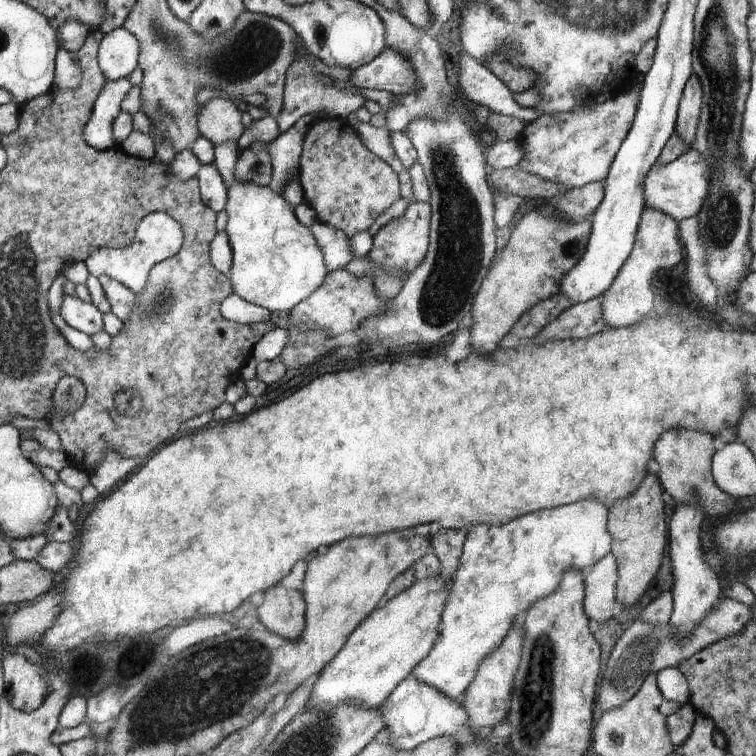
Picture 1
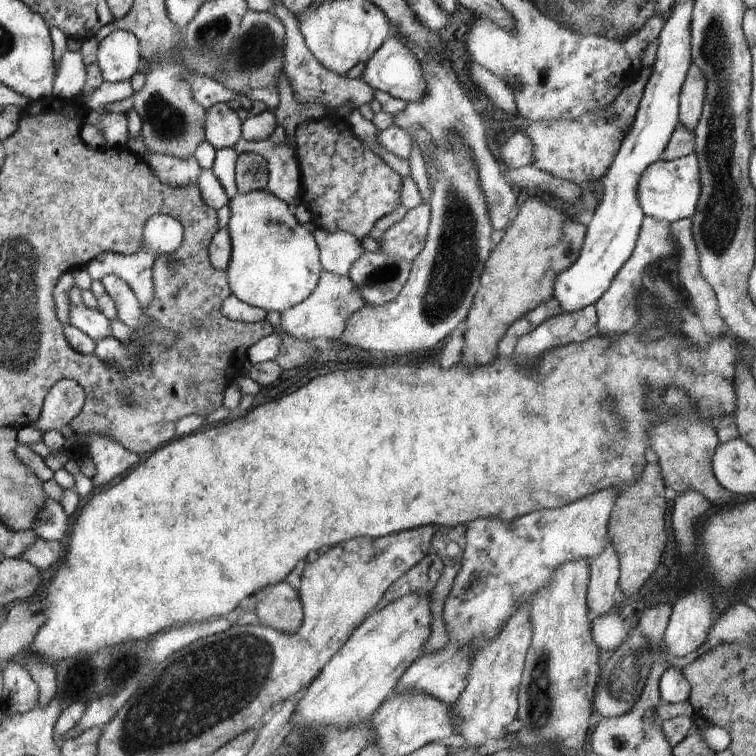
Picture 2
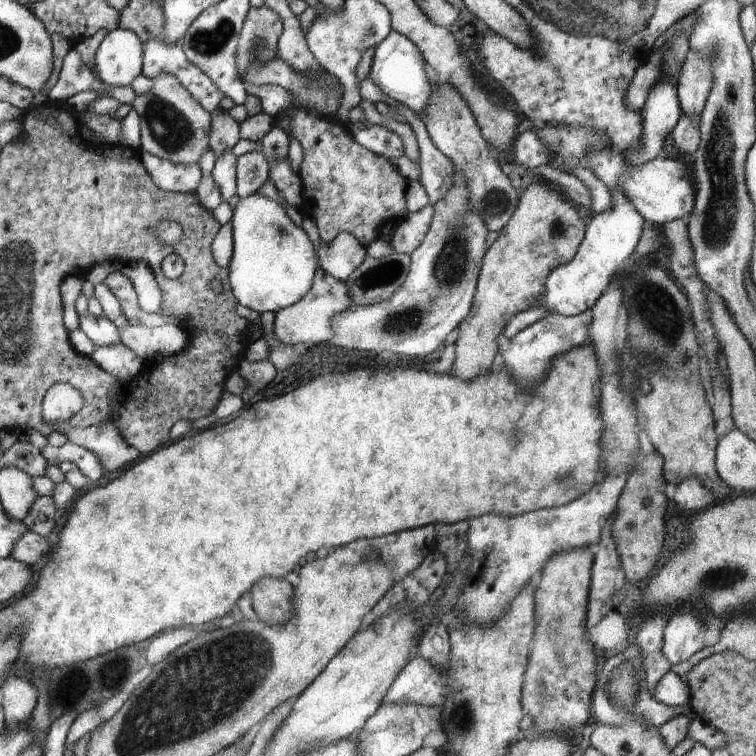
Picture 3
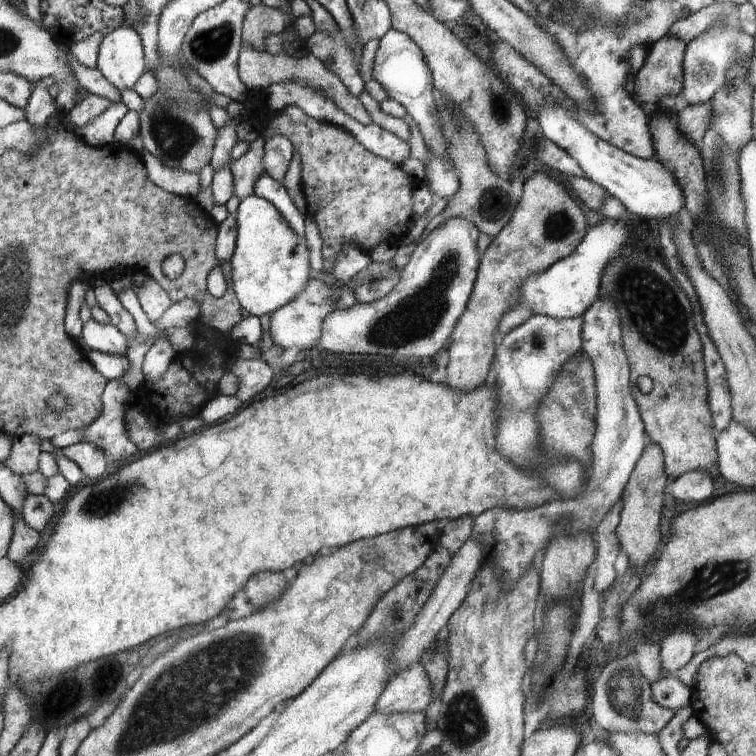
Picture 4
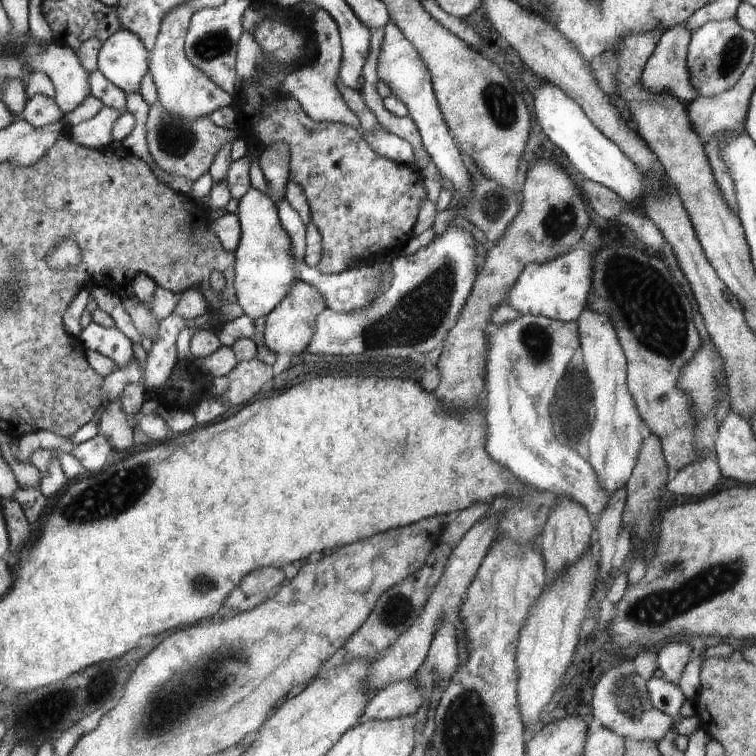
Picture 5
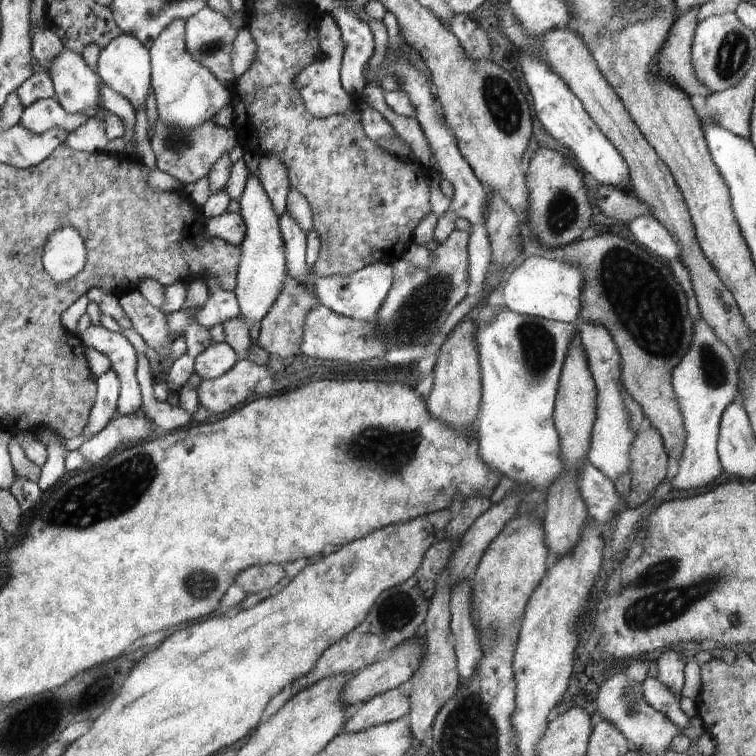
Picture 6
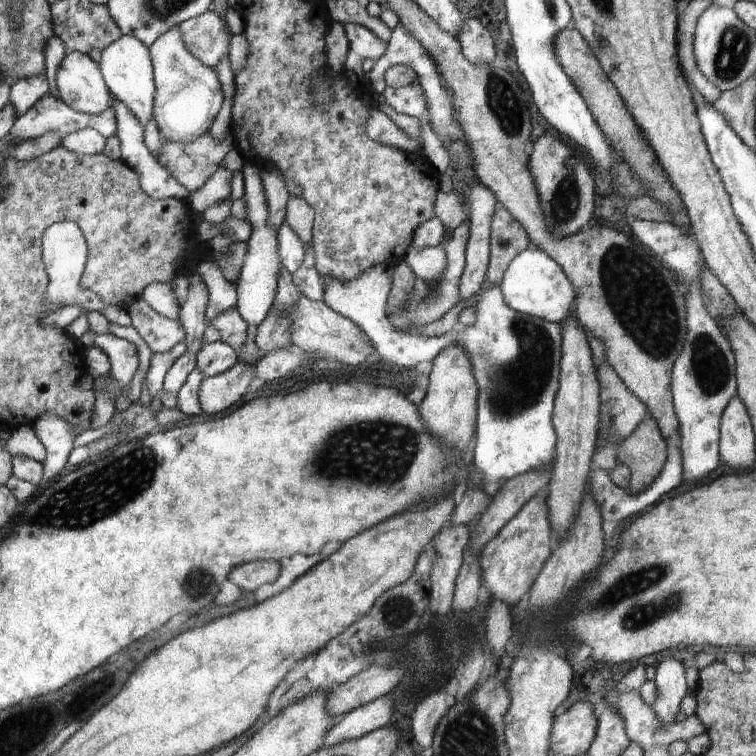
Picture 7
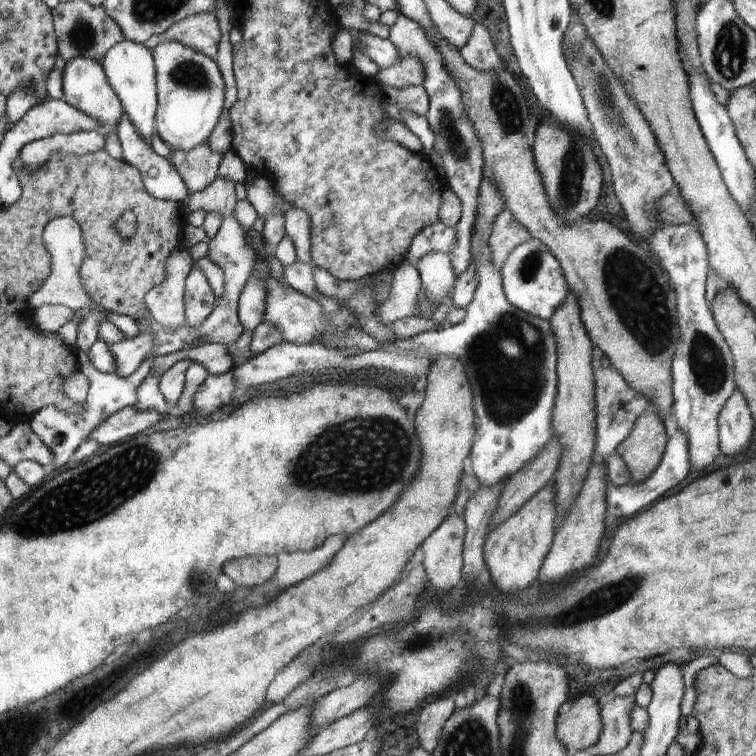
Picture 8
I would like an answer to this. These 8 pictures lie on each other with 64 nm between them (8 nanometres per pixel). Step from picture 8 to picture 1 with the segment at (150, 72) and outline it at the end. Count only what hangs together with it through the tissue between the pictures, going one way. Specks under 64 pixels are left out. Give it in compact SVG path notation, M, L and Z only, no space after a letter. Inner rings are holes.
M123 26L106 33L99 44L97 61L106 80L129 77L139 66L138 39Z

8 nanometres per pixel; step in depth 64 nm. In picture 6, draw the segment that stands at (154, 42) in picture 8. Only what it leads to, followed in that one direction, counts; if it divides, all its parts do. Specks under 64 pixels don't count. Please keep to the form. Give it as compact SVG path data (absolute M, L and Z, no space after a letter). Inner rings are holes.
M209 7L202 8L198 14L194 14L194 16L188 18L184 26L185 48L187 52L190 52L190 56L198 64L202 64L204 68L208 68L228 91L234 89L235 76L232 74L232 68L230 66L230 54L232 54L232 48L234 48L233 45L239 30L236 30L232 26L232 22L224 14L215 12Z

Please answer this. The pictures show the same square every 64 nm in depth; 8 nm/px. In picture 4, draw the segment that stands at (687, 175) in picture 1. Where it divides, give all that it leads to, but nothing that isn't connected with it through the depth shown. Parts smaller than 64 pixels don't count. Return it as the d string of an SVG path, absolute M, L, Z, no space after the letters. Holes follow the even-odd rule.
M553 101L543 105L537 119L544 136L566 151L590 180L605 188L643 223L647 223L648 220L676 217L685 207L682 187L675 179L673 172L661 163L656 154L644 160L611 145L578 121L573 114L573 109L566 109Z

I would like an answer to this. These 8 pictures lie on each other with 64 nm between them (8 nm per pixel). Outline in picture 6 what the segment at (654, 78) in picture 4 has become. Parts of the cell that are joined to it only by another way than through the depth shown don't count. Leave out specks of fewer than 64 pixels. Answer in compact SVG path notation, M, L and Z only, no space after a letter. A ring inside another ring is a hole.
M694 6L692 10L680 14L672 28L668 42L662 46L660 54L654 56L654 64L650 64L650 70L658 78L672 80L682 92L688 96L703 96L708 98L712 92L698 82L694 66L692 66L692 46L694 34L698 26L697 15L702 6Z

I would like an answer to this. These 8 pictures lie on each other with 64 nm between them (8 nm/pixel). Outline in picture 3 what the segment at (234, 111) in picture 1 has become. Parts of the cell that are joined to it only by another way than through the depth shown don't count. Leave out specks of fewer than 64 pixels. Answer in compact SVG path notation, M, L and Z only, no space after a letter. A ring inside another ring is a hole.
M218 107L215 113L211 114L211 129L209 130L209 148L212 149L217 156L223 152L231 151L235 144L241 139L239 135L239 119L235 119L226 109Z

